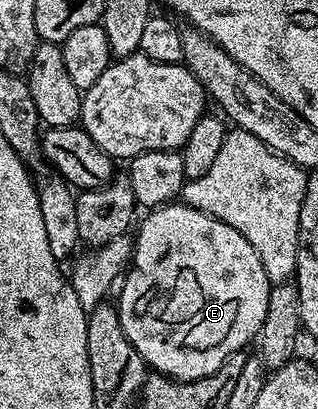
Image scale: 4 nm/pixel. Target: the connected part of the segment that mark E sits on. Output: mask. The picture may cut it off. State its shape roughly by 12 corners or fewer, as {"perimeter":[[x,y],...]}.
{"perimeter":[[184,204],[135,230],[115,302],[150,371],[194,382],[261,332],[271,287]]}

